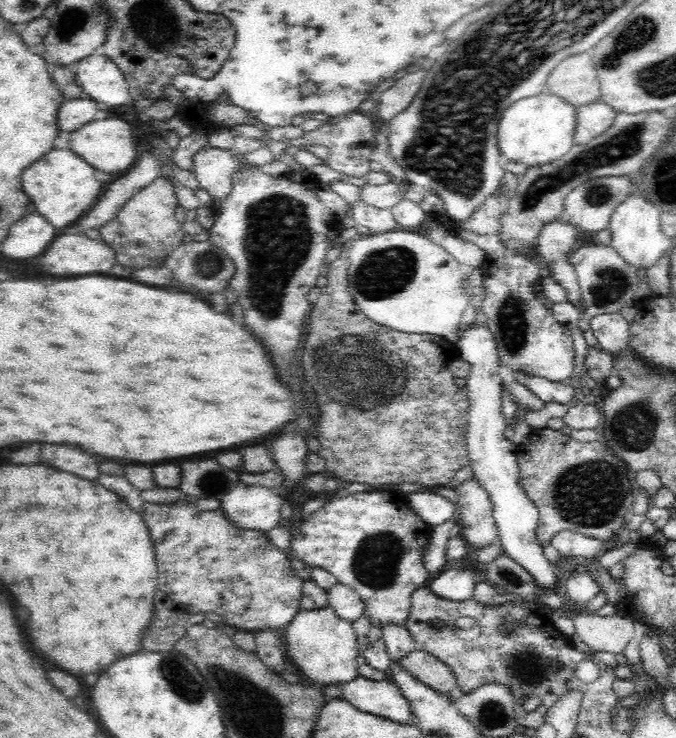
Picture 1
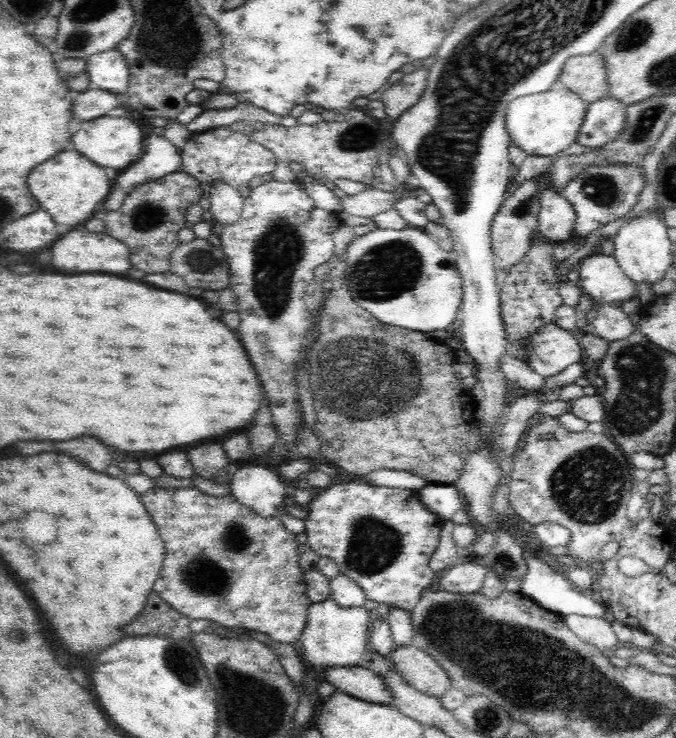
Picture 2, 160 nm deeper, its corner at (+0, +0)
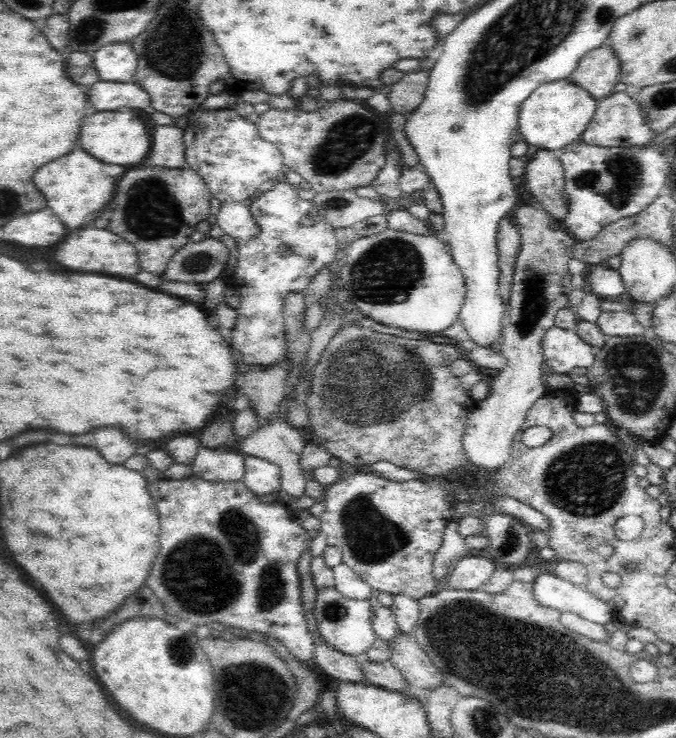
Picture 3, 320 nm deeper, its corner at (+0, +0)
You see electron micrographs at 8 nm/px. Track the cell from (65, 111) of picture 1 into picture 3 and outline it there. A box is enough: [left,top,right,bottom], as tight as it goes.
[88,82,152,112]

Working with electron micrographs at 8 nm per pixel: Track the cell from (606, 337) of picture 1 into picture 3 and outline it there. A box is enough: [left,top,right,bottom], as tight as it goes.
[596,310,648,337]

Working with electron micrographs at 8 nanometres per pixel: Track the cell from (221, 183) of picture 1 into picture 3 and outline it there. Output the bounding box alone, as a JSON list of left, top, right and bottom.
[214,203,260,240]

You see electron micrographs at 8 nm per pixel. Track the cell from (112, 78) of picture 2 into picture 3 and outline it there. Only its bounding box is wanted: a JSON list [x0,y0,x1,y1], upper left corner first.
[92,41,138,82]

